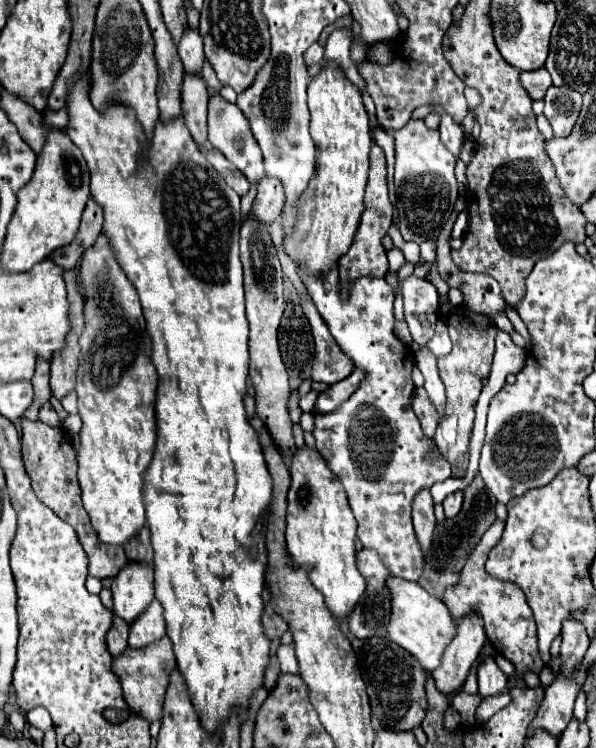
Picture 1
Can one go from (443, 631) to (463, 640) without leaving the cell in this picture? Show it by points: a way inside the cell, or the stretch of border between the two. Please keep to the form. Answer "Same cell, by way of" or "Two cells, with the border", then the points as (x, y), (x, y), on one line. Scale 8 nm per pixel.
Two cells, with the border (430, 673), (432, 671), (435, 671), (436, 667), (440, 666), (440, 659), (442, 658), (444, 649), (448, 646), (448, 643), (454, 638), (454, 618)

